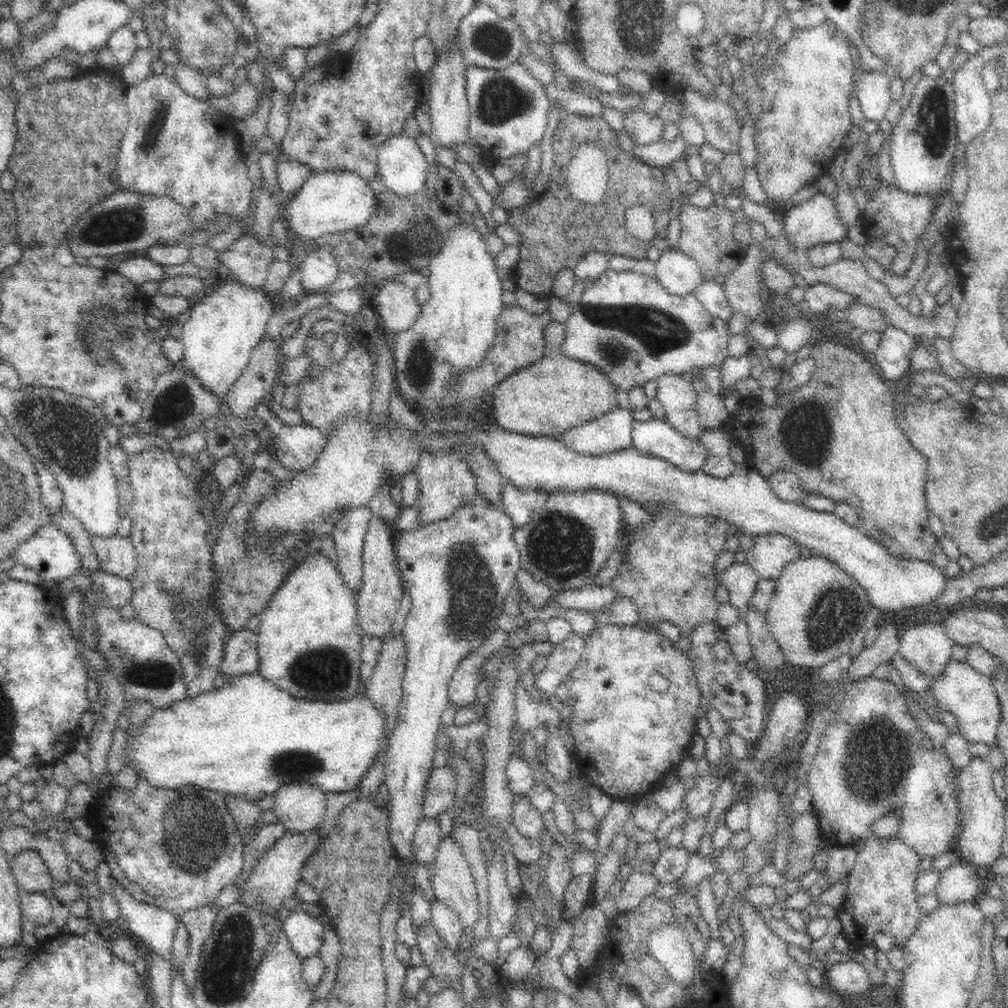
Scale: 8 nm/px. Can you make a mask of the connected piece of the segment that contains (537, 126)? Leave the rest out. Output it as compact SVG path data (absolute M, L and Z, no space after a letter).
M514 61L504 70L490 70L478 67L466 67L465 91L469 104L470 140L481 149L484 163L497 163L500 158L510 158L514 154L530 152L533 146L540 146L546 130L548 110L552 100L544 91L544 86L520 61Z

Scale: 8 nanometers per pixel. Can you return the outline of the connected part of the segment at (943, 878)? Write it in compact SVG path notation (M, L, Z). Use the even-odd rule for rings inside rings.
M961 861L939 874L936 897L939 906L970 904L981 897L983 889L975 868Z

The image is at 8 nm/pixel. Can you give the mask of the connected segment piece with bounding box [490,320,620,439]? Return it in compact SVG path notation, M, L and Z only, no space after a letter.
M552 322L545 328L545 354L536 364L508 376L496 387L491 401L490 421L500 429L526 436L560 439L571 428L592 422L614 412L618 405L618 389L610 378L592 364L584 364L564 355L566 325Z

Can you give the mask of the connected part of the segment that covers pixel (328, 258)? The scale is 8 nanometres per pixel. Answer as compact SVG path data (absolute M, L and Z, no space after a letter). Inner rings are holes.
M325 246L319 251L308 252L299 273L302 296L316 293L327 295L331 291L331 284L339 274L338 265L334 255L330 253L330 247Z

